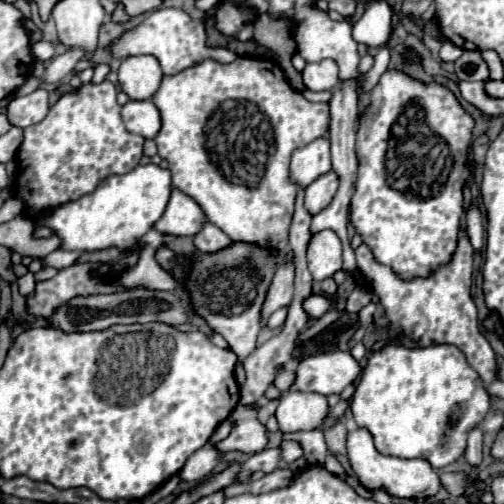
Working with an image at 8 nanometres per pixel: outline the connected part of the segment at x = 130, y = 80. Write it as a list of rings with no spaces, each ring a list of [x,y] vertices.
[[[153,55],[125,57],[119,67],[119,85],[129,99],[151,99],[161,85],[163,71]]]

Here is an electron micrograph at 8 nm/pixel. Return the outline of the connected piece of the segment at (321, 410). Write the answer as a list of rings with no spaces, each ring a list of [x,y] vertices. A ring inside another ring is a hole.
[[[287,391],[281,395],[281,403],[277,407],[277,421],[283,433],[293,431],[309,431],[323,423],[329,411],[327,397],[317,393],[303,391]]]

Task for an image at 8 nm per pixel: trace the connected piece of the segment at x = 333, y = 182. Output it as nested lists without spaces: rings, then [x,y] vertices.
[[[333,171],[321,175],[319,179],[315,179],[307,189],[305,189],[305,209],[311,213],[311,215],[317,215],[319,211],[323,211],[333,195],[337,193],[337,175]]]

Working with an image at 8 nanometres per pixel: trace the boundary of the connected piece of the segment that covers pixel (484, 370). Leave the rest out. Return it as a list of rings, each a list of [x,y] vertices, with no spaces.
[[[465,231],[459,233],[459,245],[457,245],[457,251],[453,253],[451,263],[437,269],[433,277],[413,279],[413,283],[405,283],[403,279],[397,279],[393,271],[389,271],[387,267],[381,267],[373,259],[369,247],[365,245],[359,245],[355,255],[357,255],[359,273],[367,281],[367,287],[379,297],[379,303],[385,309],[389,325],[395,331],[401,331],[403,337],[409,337],[417,347],[431,347],[431,345],[443,345],[443,343],[455,345],[465,353],[467,363],[479,373],[479,377],[485,383],[497,377],[495,351],[479,331],[477,309],[469,293],[471,273],[473,273],[473,247]]]

